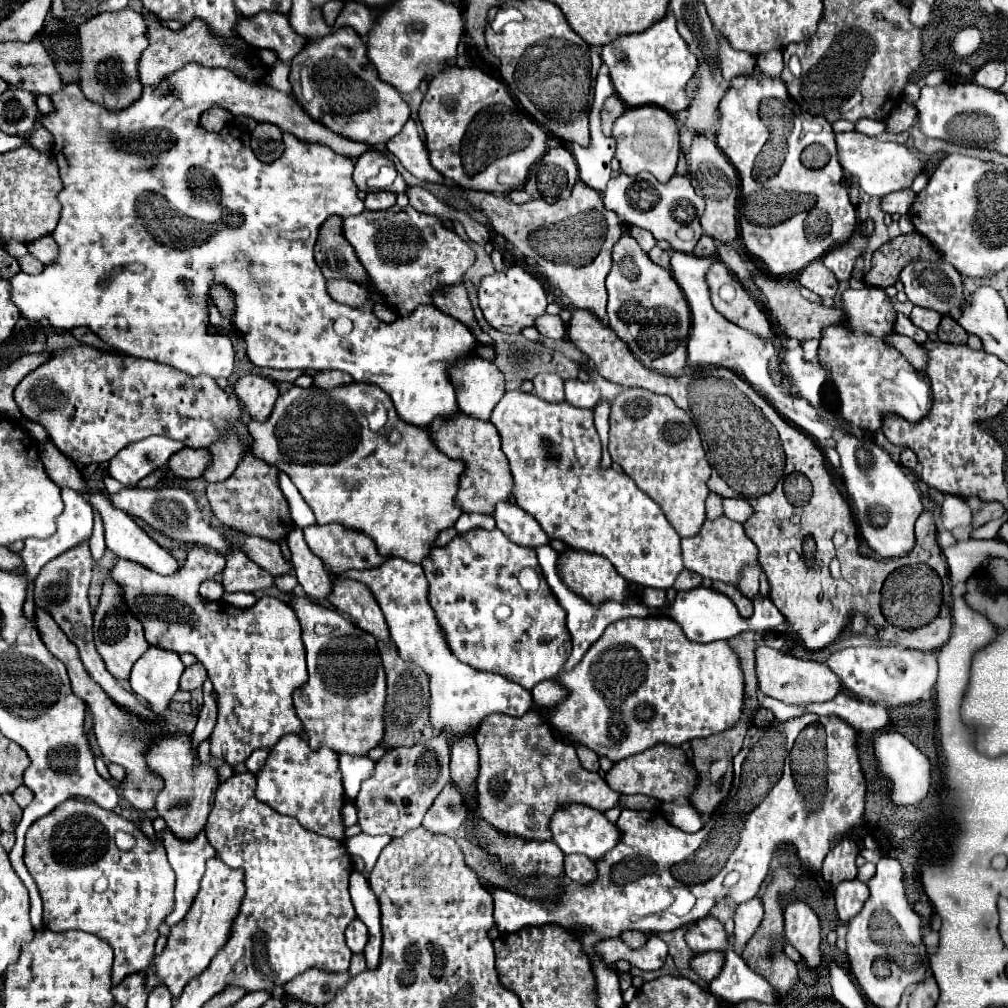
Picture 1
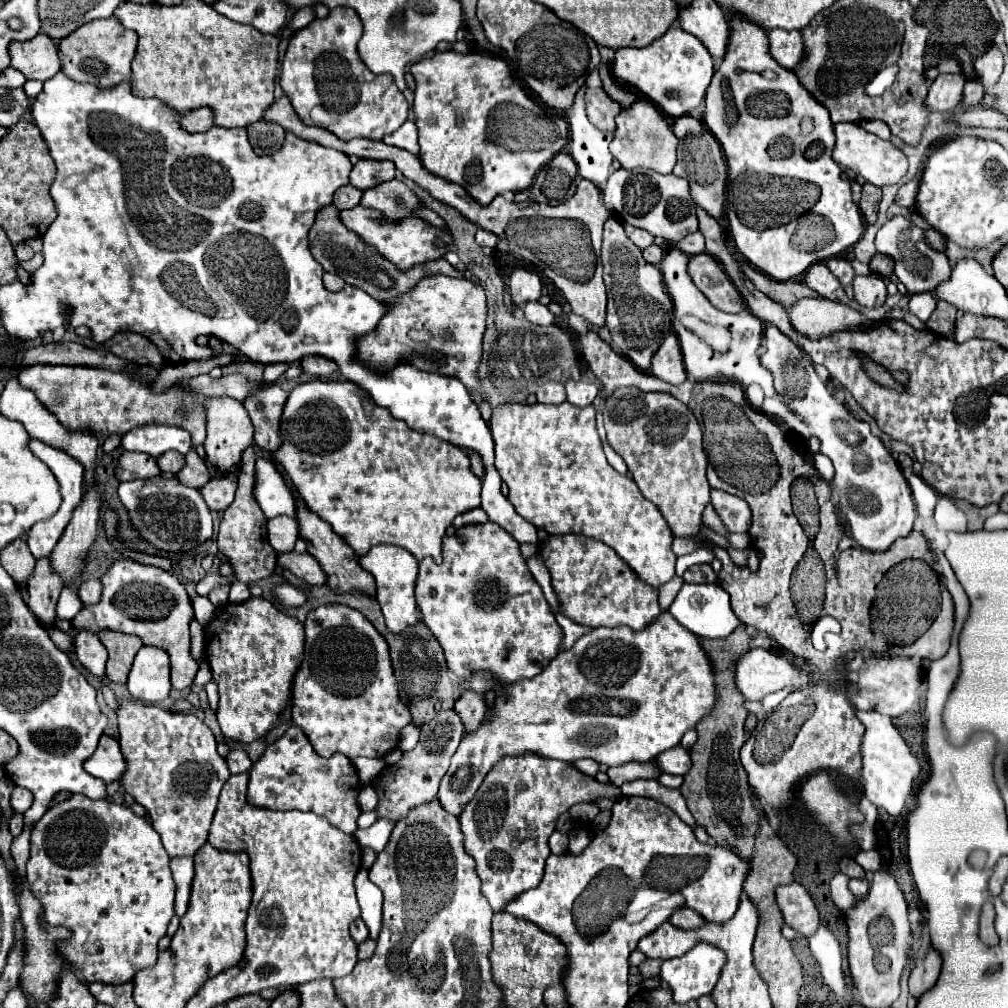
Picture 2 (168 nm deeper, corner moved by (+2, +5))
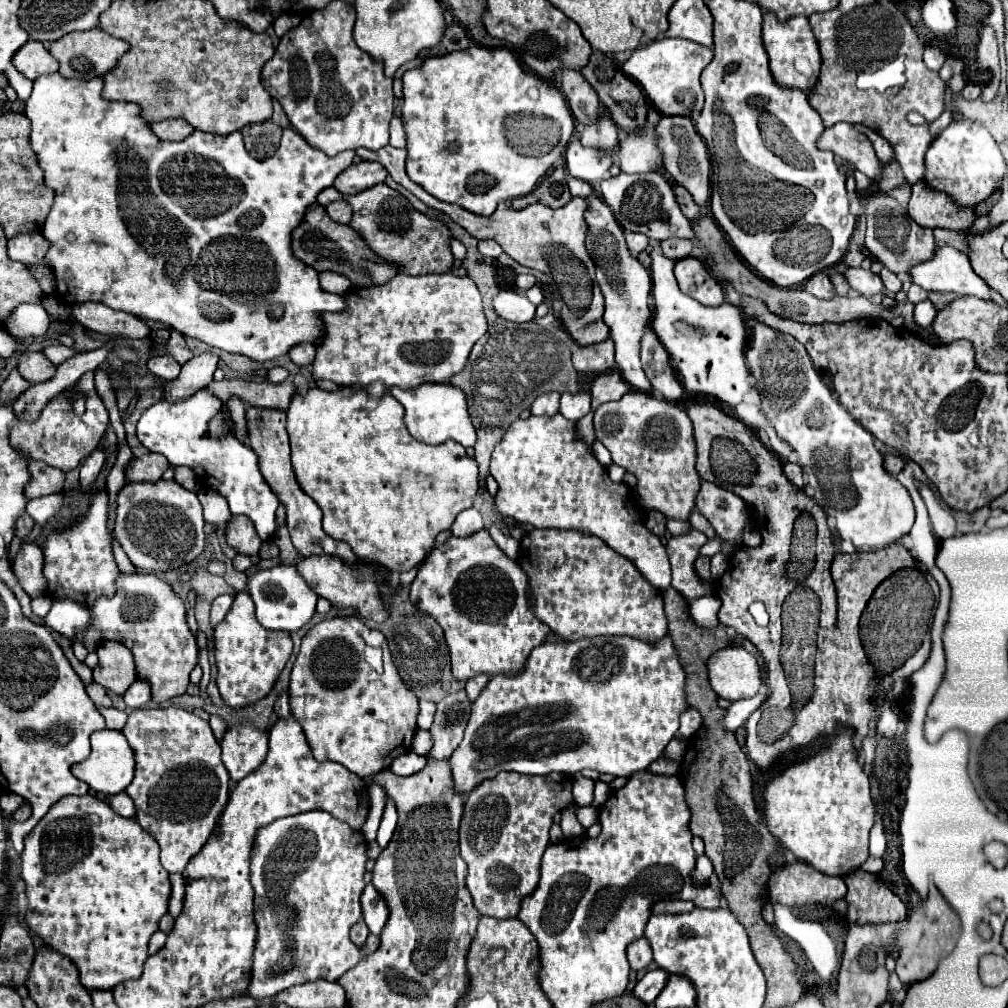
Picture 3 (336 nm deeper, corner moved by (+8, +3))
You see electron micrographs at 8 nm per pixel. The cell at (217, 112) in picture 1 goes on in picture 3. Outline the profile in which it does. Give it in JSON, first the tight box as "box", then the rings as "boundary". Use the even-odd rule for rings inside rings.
{"box":[153,118,195,140],"boundary":[[[177,118],[177,120],[165,120],[165,122],[155,122],[153,132],[163,138],[163,140],[185,140],[195,128],[189,126],[189,122]]]}

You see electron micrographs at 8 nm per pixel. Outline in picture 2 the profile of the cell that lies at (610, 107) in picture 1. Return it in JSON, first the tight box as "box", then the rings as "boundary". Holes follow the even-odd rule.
{"box":[585,88,621,130],"boundary":[[[589,88],[585,94],[585,104],[589,120],[599,130],[615,130],[615,116],[621,112],[621,106],[615,100],[611,100],[603,88]]]}

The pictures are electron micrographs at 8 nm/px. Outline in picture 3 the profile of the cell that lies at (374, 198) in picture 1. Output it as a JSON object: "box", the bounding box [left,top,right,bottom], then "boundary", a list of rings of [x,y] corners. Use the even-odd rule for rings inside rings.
{"box":[347,184,455,274],"boundary":[[[377,184],[359,194],[347,196],[347,202],[353,208],[353,218],[349,226],[353,226],[365,238],[365,242],[371,246],[371,250],[375,250],[375,254],[389,262],[401,264],[405,274],[447,272],[451,268],[455,258],[449,248],[449,228],[443,222],[417,212],[409,204],[409,200],[397,190],[389,188],[387,184]]]}

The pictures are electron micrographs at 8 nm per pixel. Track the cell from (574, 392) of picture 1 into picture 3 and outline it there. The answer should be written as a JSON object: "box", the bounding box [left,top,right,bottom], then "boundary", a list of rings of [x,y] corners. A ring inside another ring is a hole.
{"box":[559,392,589,420],"boundary":[[[577,392],[577,394],[561,394],[559,412],[567,418],[567,420],[581,420],[587,412],[589,412],[589,394],[587,392]]]}

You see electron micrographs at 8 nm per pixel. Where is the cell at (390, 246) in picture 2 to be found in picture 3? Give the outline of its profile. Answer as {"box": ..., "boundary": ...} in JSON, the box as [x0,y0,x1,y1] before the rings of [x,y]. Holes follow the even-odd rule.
{"box":[325,202,353,224],"boundary":[[[333,202],[325,210],[327,210],[329,218],[335,220],[335,222],[339,222],[339,224],[349,224],[351,222],[353,210],[351,210],[351,206],[347,202]]]}

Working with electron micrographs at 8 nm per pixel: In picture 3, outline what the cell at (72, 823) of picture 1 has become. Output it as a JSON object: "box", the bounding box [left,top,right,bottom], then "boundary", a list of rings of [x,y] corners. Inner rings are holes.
{"box":[21,794,171,990],"boundary":[[[91,794],[85,796],[65,796],[61,798],[61,802],[53,804],[51,810],[45,814],[45,818],[41,818],[37,822],[37,826],[27,834],[25,838],[25,850],[21,854],[21,878],[27,884],[27,900],[29,900],[29,912],[25,914],[25,920],[29,924],[29,928],[53,950],[57,950],[59,954],[67,956],[79,970],[79,980],[85,988],[89,990],[111,990],[113,986],[117,986],[119,982],[131,980],[131,978],[139,978],[143,972],[143,964],[149,958],[147,946],[151,936],[159,930],[159,918],[167,912],[167,902],[171,896],[171,884],[169,884],[169,872],[163,870],[161,862],[159,862],[159,850],[157,850],[157,840],[145,832],[139,822],[135,818],[125,818],[119,816],[109,802],[103,802]]]}

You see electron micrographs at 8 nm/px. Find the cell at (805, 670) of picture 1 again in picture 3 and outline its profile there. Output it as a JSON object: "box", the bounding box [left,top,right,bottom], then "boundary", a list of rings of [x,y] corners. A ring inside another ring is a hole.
{"box":[709,646,765,700],"boundary":[[[729,646],[709,658],[709,682],[725,700],[751,698],[765,684],[761,666],[743,646]]]}

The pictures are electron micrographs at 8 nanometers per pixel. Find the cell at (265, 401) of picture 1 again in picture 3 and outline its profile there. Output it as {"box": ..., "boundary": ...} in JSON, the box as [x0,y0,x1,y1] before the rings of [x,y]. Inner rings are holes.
{"box":[247,408,357,566],"boundary":[[[247,408],[247,434],[249,434],[249,446],[259,458],[259,470],[265,476],[271,490],[277,494],[279,502],[287,510],[287,528],[293,540],[295,550],[301,556],[309,554],[327,554],[341,558],[347,566],[355,566],[357,556],[351,552],[347,542],[335,540],[321,528],[321,510],[319,506],[299,488],[291,462],[289,462],[289,438],[285,430],[285,412],[273,410],[273,408]]]}

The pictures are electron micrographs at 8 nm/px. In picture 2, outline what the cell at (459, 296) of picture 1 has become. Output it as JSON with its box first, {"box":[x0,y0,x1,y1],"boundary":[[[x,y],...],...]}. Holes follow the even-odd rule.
{"box":[309,204,461,302],"boundary":[[[333,204],[323,206],[317,212],[315,224],[309,230],[309,250],[313,258],[323,266],[325,272],[333,272],[341,276],[347,284],[355,284],[357,288],[365,290],[369,296],[373,296],[379,302],[385,302],[385,300],[389,302],[389,300],[399,298],[401,294],[411,290],[419,280],[431,274],[445,274],[445,276],[457,276],[457,278],[461,276],[461,272],[443,258],[429,260],[427,264],[417,264],[415,268],[409,268],[407,272],[399,272],[395,264],[391,264],[389,260],[383,260],[383,256],[379,256],[379,252],[375,252],[371,244],[365,244],[365,240],[361,240],[359,234],[349,232],[349,228],[343,226],[343,222],[339,220],[339,210]]]}

